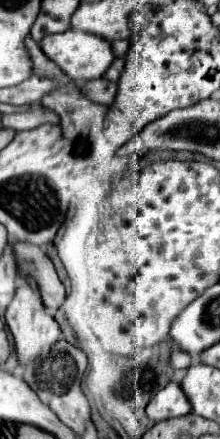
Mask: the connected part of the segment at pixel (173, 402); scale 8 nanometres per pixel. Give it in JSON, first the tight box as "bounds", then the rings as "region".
{"bounds":[146,381,192,421],"region":[[[170,381],[162,391],[154,395],[154,399],[148,403],[146,413],[152,421],[164,421],[172,417],[184,417],[192,411],[182,387],[178,381]]]}

